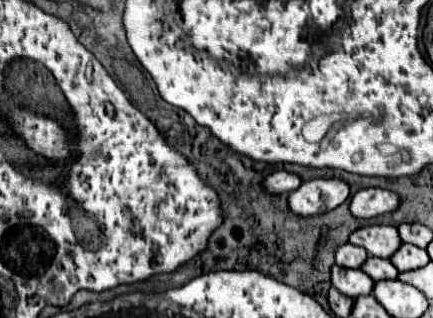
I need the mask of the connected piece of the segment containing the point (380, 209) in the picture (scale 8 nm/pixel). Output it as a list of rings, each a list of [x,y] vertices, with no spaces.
[[[365,188],[351,198],[351,214],[355,218],[375,218],[399,208],[399,194],[383,188]]]

